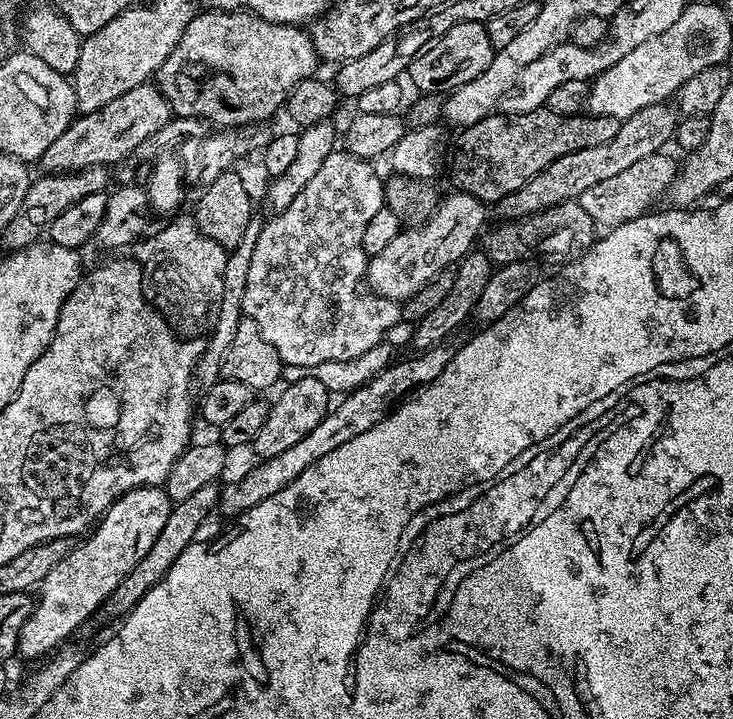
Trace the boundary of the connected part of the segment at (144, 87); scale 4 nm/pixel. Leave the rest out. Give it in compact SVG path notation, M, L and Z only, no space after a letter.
M155 83L139 84L134 90L106 102L97 112L77 115L72 124L42 154L38 161L45 173L77 172L95 164L119 165L136 146L142 145L150 135L166 126L173 118L168 100L160 93Z

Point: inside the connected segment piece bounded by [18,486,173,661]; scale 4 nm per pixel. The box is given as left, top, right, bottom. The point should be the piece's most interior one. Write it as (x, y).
(78, 587)

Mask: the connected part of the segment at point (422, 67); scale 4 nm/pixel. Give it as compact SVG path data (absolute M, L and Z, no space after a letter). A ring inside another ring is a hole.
M458 22L458 26L450 26L446 34L437 40L431 40L412 60L408 68L407 79L412 79L412 84L417 93L434 92L447 94L452 89L478 78L486 66L490 66L494 49L490 42L490 34L486 34L483 24L478 22Z

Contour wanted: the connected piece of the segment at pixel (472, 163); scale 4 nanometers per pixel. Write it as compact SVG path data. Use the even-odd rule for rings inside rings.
M546 106L527 112L526 114L493 114L474 122L468 128L459 129L455 134L456 141L451 141L450 151L446 156L446 172L452 179L452 188L468 192L472 196L485 202L501 200L506 194L518 190L530 178L534 178L550 162L562 158L562 154L574 154L578 150L586 150L586 146L606 146L614 134L620 129L618 118L606 118L605 116L594 116L591 114L577 114L575 116L563 116L554 114Z

